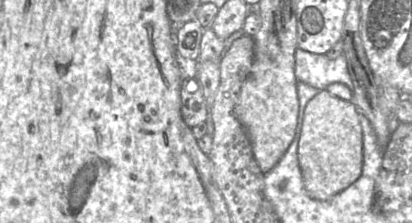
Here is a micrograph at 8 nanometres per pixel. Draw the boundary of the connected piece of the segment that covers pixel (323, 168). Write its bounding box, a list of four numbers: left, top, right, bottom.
[297,90,363,200]

